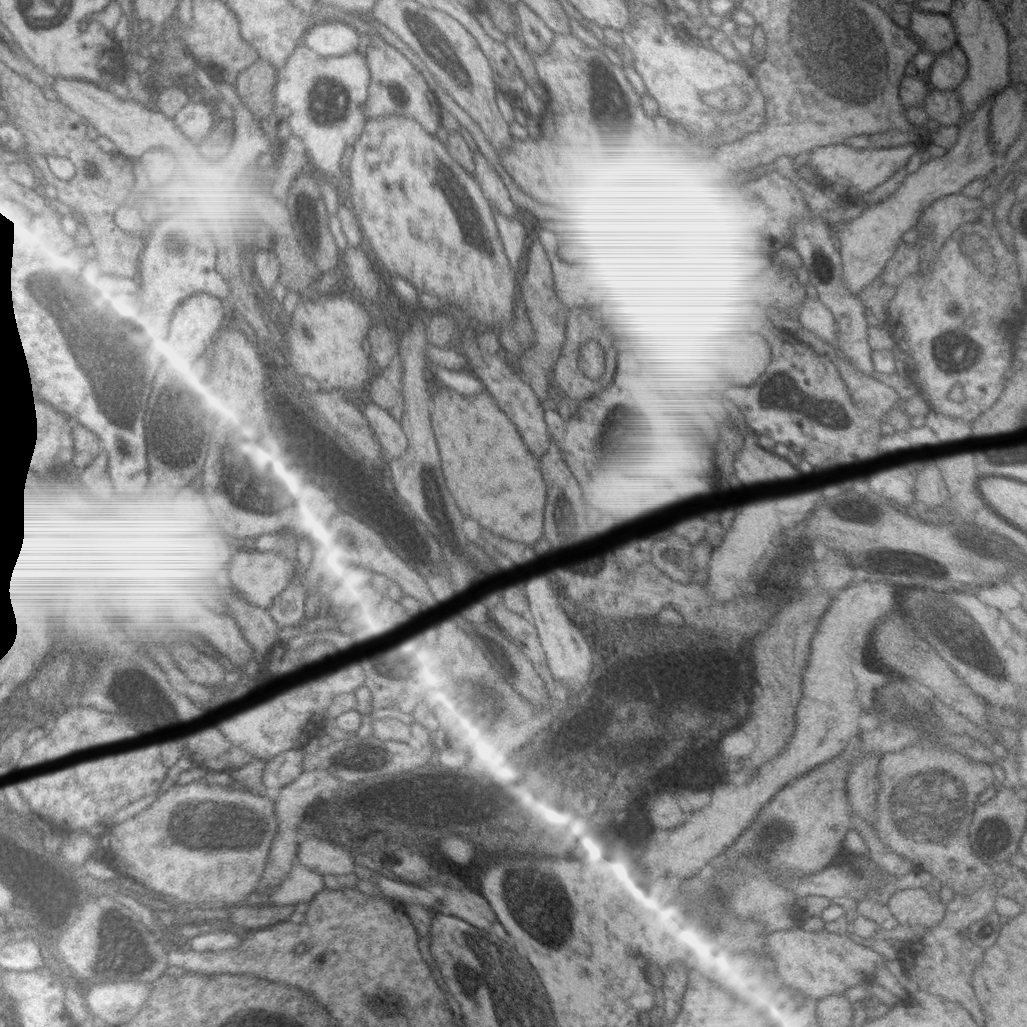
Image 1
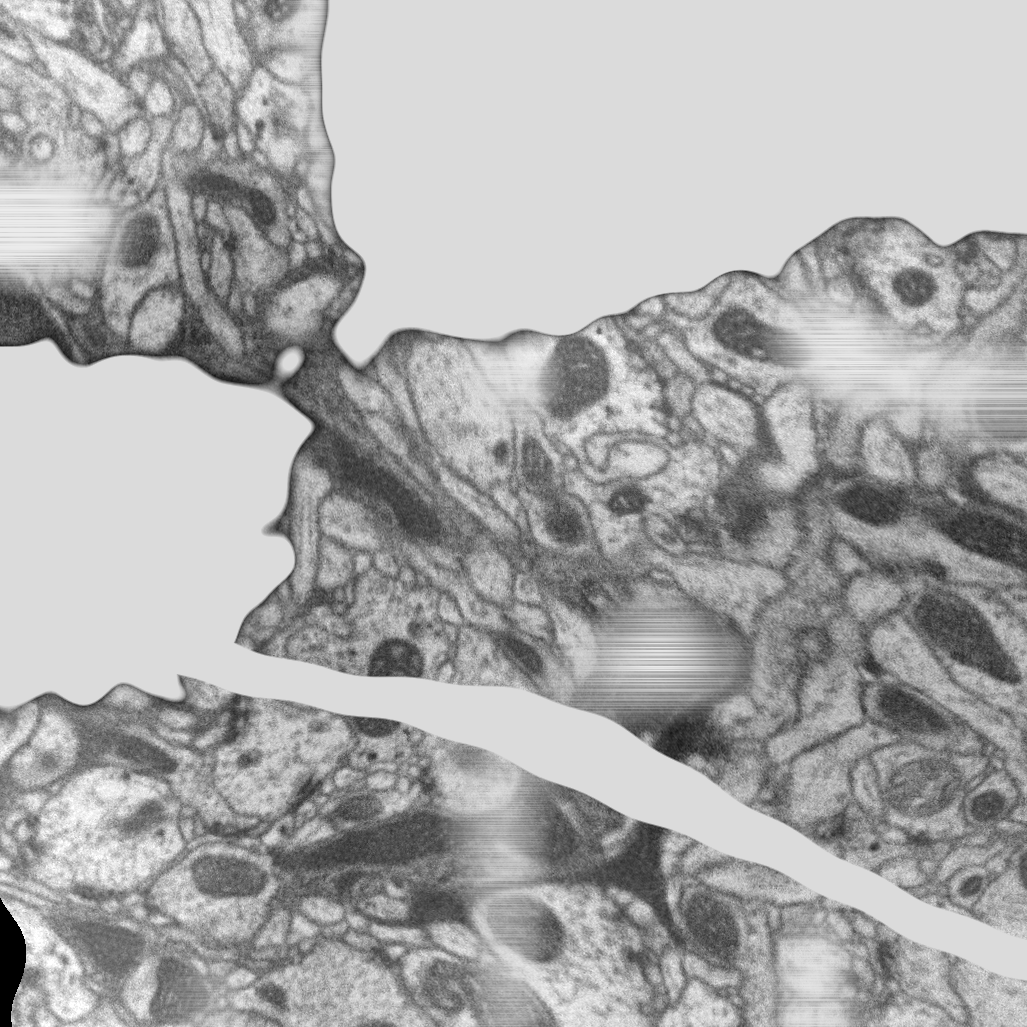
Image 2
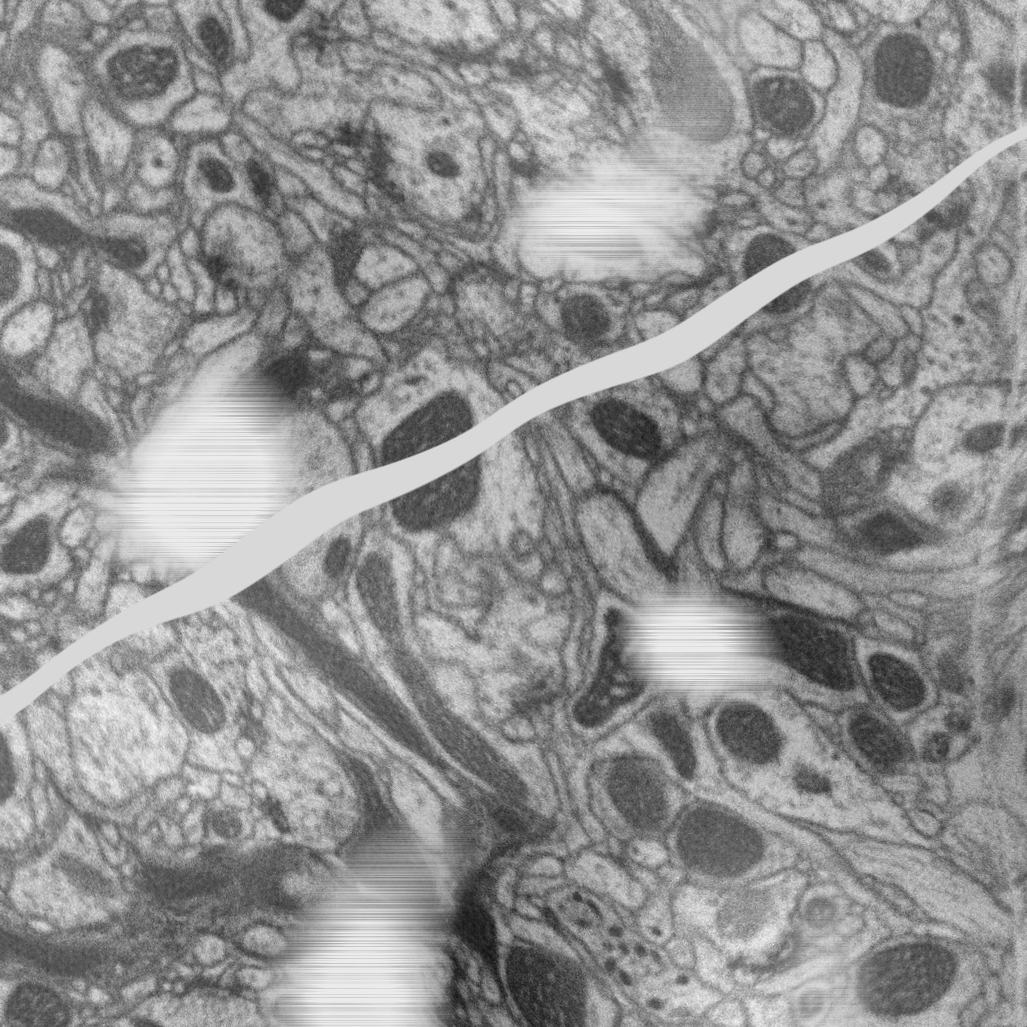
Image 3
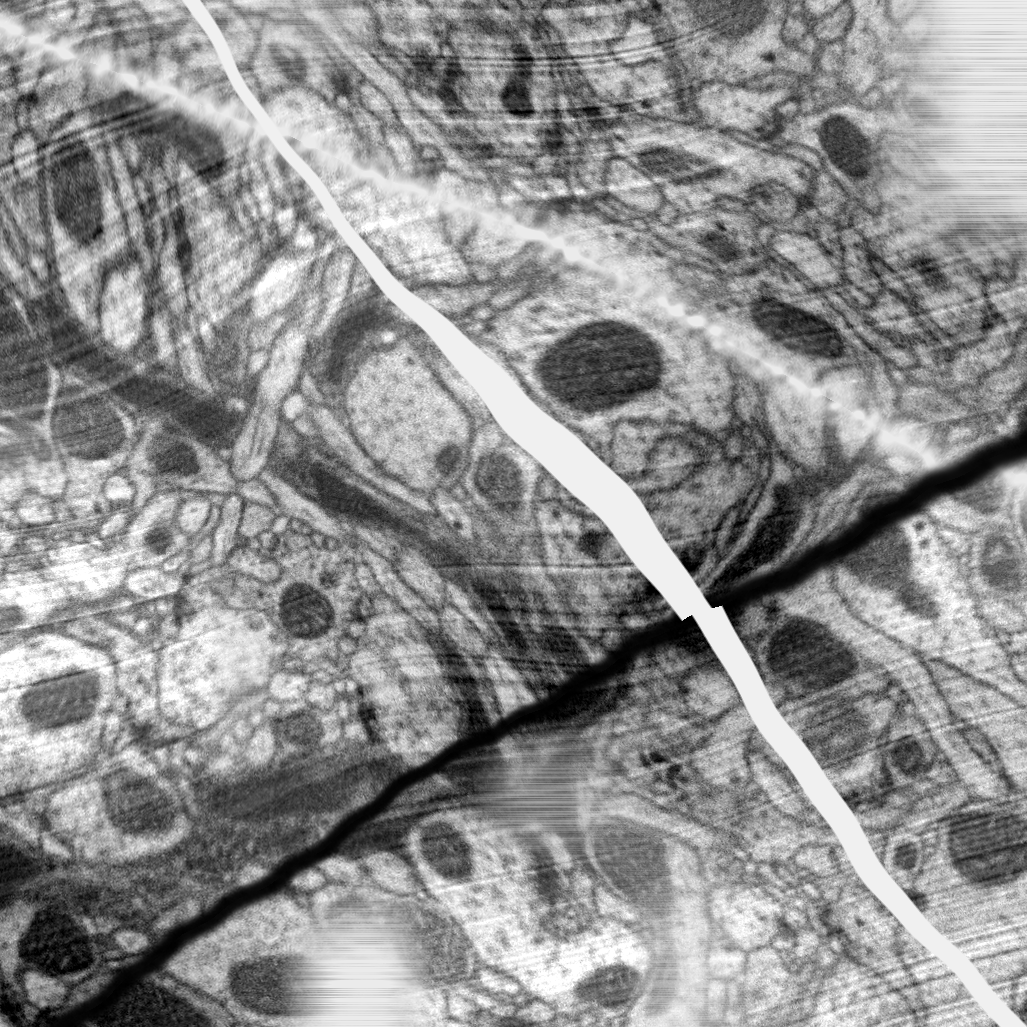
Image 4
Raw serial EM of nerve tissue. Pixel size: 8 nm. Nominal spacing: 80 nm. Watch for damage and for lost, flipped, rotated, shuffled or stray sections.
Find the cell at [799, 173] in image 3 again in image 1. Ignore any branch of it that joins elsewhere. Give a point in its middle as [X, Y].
[945, 106]

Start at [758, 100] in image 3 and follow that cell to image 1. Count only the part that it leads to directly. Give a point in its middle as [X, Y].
[936, 31]

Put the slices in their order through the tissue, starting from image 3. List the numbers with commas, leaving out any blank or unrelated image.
3, 4, 2, 1

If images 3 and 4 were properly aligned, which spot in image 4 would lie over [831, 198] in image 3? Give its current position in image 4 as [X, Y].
[878, 56]

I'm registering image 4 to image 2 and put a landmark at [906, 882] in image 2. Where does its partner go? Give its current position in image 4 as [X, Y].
[826, 871]

